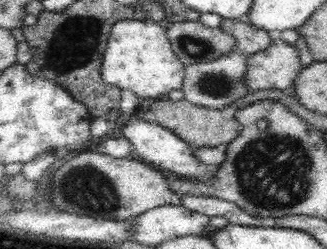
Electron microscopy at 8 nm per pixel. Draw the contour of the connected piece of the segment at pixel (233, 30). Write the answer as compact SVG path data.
M245 17L239 19L221 19L220 30L235 39L235 48L252 55L269 46L272 34L248 26Z

